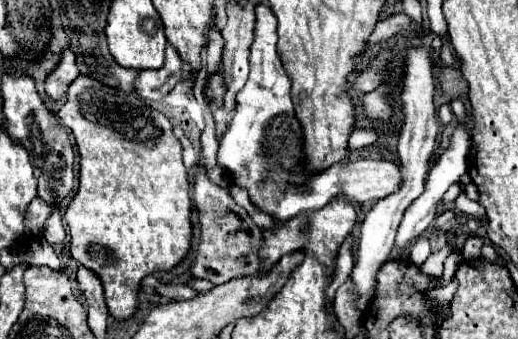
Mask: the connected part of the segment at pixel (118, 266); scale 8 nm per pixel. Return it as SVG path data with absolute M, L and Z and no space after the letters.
M78 76L70 88L66 104L58 112L62 124L72 130L80 152L80 188L72 198L64 218L70 228L70 252L82 266L98 274L104 286L108 312L126 322L138 308L140 284L154 272L170 272L188 254L192 242L192 200L190 182L182 162L182 144L172 132L166 116L150 108L136 94L118 96L88 76Z

